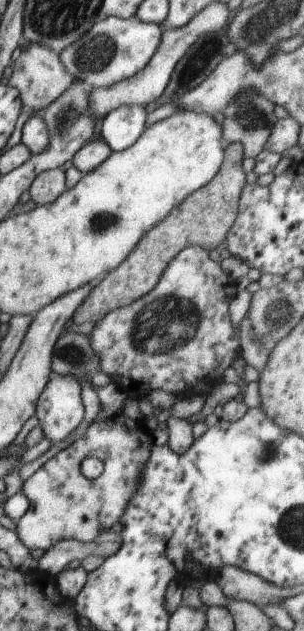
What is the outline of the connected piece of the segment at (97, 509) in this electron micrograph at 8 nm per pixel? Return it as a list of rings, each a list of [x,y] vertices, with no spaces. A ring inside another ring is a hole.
[[[123,411],[104,421],[92,422],[82,437],[78,437],[72,445],[46,461],[29,479],[24,481],[22,494],[29,501],[29,508],[18,521],[16,535],[20,541],[32,551],[48,551],[62,539],[90,542],[101,533],[107,532],[122,517],[130,497],[134,497],[134,489],[138,489],[138,481],[142,477],[142,467],[146,465],[152,449],[152,436],[146,429],[145,419],[134,421],[126,417]],[[87,457],[96,457],[104,463],[104,471],[95,479],[87,479],[80,471],[80,464]]]

